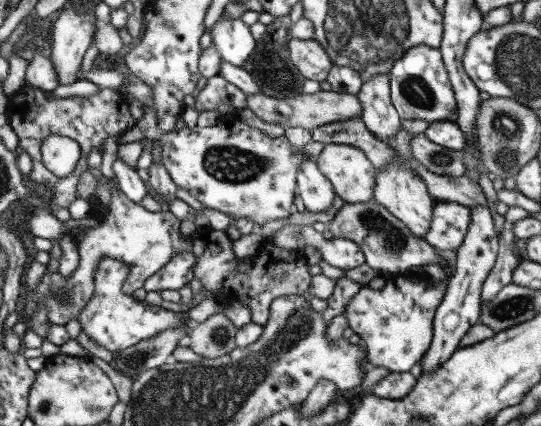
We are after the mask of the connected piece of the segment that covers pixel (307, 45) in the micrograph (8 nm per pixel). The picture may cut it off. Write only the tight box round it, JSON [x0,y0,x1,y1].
[287,38,332,81]

